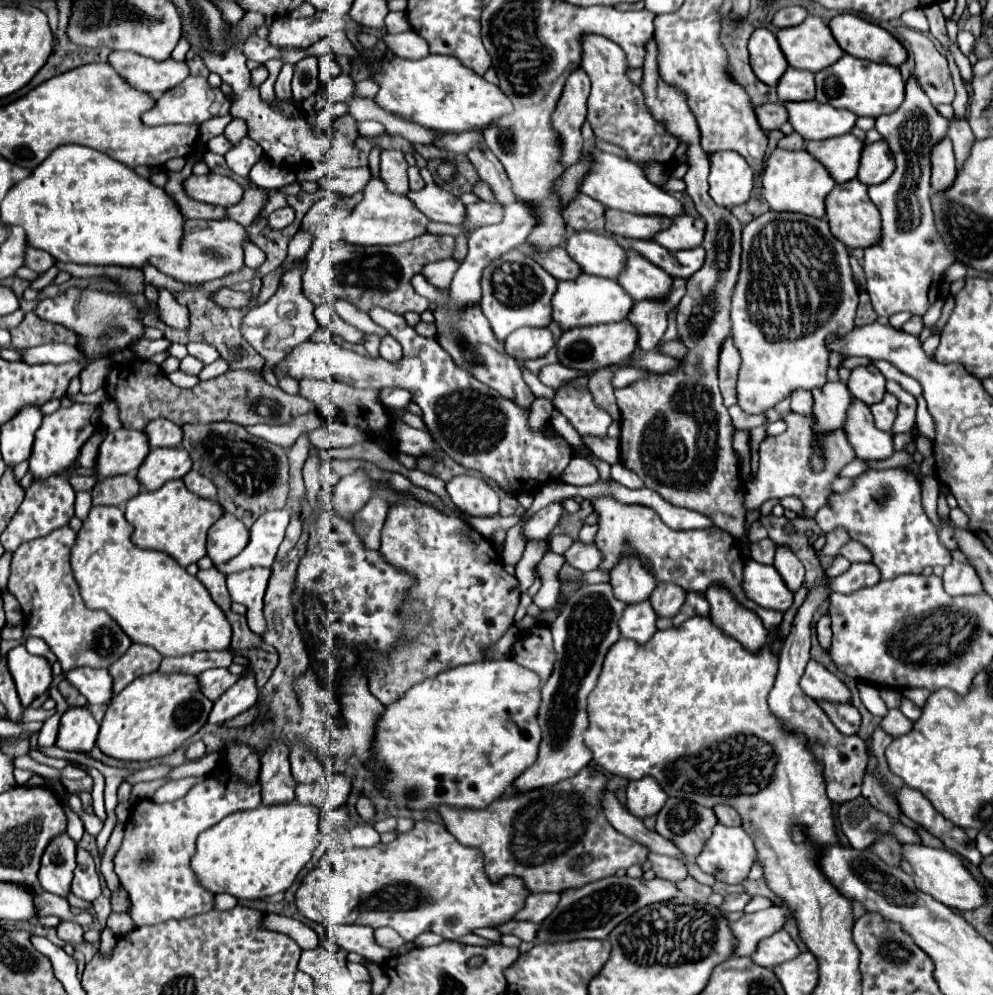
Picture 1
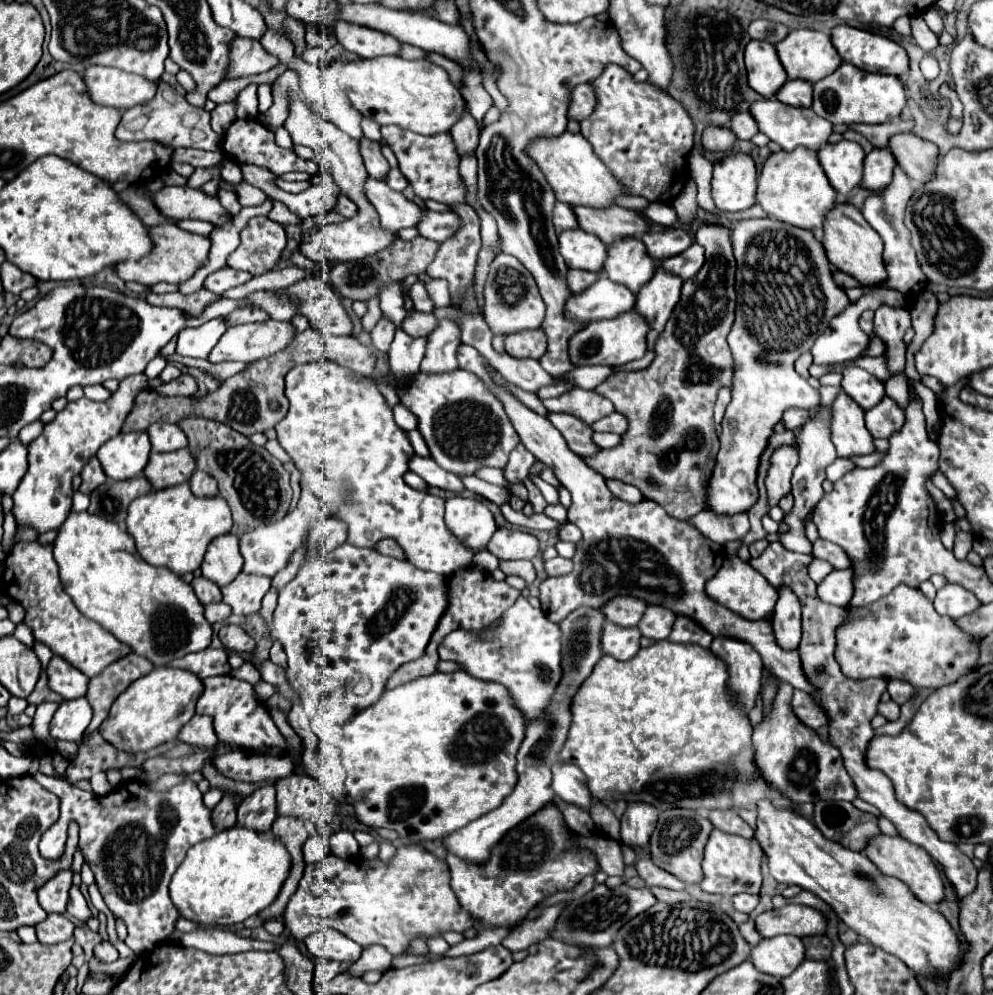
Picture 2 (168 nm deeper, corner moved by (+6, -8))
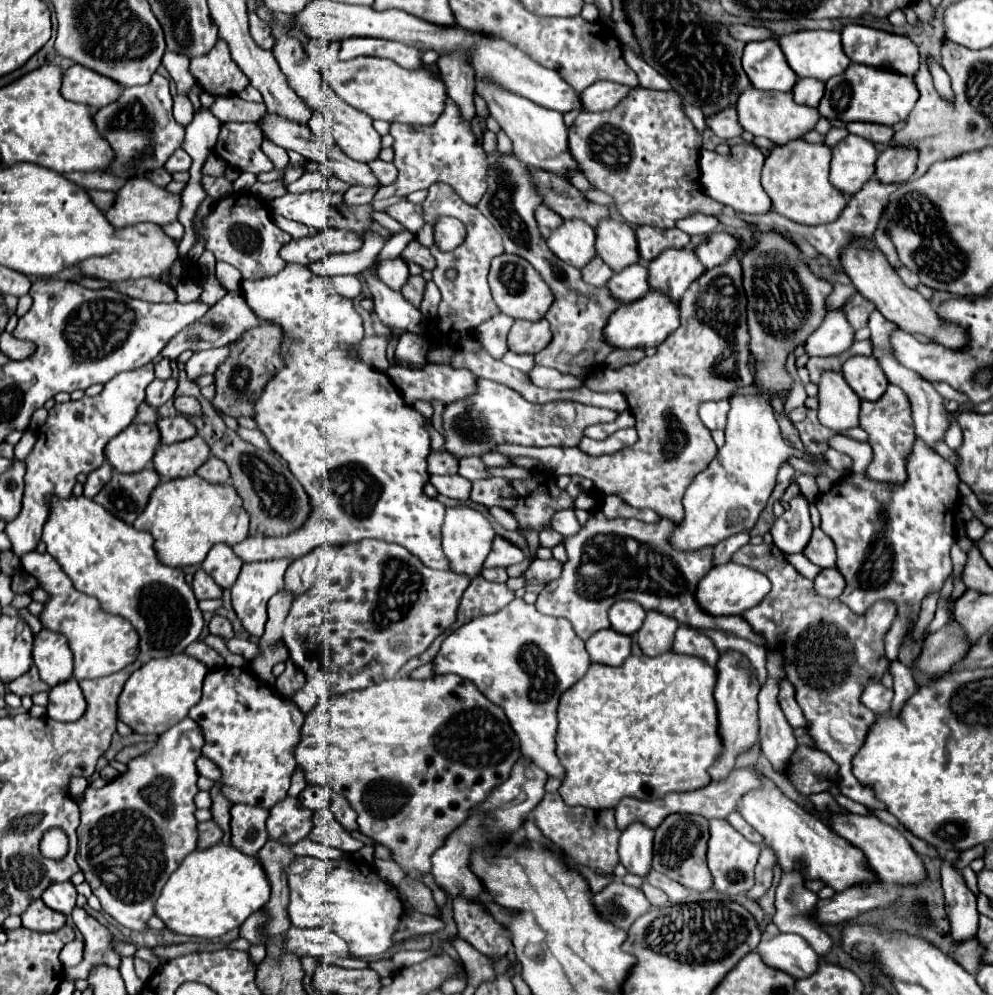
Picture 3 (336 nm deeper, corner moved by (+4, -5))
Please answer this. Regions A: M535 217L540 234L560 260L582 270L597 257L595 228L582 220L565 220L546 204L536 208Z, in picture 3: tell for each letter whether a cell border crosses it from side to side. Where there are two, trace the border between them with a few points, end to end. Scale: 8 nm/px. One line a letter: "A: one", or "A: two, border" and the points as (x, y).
A: two, border (565, 220), (555, 230), (547, 240)

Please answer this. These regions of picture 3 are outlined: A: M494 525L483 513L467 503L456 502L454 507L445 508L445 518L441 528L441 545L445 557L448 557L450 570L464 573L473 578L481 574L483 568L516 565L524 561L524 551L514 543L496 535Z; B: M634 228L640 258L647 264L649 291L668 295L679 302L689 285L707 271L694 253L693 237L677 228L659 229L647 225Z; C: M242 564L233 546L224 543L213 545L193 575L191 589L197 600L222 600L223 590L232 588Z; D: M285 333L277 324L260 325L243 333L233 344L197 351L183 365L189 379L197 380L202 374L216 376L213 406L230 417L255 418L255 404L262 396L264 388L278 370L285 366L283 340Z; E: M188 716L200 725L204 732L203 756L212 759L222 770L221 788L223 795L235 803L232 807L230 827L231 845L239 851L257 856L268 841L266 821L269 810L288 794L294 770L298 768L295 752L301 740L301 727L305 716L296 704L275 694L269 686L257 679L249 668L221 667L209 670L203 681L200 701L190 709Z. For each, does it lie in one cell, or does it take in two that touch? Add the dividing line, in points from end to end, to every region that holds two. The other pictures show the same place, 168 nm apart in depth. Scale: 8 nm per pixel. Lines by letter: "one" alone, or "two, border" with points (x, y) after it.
A: two, border (495, 534), (490, 550), (482, 563), (483, 567)
B: two, border (691, 245), (686, 245), (683, 248), (663, 250), (648, 264)
C: two, border (200, 568), (212, 578), (223, 589)
D: two, border (231, 344), (232, 352), (214, 374)
E: two, border (235, 804), (240, 802), (257, 804), (268, 810)

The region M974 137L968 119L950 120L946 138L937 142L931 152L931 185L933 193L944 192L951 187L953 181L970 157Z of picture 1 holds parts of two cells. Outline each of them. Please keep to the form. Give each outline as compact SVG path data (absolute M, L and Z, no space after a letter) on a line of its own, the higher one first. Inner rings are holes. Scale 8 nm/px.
M966 118L962 121L951 119L947 138L952 141L957 170L961 171L961 168L964 167L964 162L970 157L972 144L977 140L970 129L968 119Z
M944 138L932 147L931 152L931 185L933 193L944 192L951 187L959 174L950 138Z

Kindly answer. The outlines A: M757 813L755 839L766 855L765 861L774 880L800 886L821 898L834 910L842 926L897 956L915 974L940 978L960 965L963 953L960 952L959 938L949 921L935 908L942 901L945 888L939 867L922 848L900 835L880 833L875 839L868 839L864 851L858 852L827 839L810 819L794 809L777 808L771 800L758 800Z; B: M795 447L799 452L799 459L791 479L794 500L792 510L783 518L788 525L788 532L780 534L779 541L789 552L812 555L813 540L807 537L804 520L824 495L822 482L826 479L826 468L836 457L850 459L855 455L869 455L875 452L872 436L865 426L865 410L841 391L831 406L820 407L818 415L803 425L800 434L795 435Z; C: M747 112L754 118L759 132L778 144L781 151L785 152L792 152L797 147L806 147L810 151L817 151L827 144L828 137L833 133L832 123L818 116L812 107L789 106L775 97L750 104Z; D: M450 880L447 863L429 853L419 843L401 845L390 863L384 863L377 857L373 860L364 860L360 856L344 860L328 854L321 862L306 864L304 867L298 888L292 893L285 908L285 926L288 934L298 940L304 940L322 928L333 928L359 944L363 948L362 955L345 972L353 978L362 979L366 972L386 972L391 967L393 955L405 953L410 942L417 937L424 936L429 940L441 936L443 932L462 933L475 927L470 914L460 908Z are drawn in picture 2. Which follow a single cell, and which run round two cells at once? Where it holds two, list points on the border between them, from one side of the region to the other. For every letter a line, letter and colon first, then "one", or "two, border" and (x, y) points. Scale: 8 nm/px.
A: two, border (862, 853), (883, 873), (899, 879), (922, 902), (931, 904), (934, 907)
B: two, border (830, 406), (830, 438), (837, 456)
C: one
D: two, border (363, 949), (369, 945), (378, 944), (392, 955)

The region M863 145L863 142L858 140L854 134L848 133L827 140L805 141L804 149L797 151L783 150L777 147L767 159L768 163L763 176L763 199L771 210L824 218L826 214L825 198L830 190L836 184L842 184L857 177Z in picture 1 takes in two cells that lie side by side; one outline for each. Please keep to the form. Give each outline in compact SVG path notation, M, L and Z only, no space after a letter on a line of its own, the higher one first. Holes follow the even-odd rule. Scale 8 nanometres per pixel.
M848 133L827 140L805 141L804 149L820 161L837 184L857 177L863 142Z
M778 147L767 160L762 194L770 209L824 218L826 195L837 183L823 164L805 149L790 151Z

